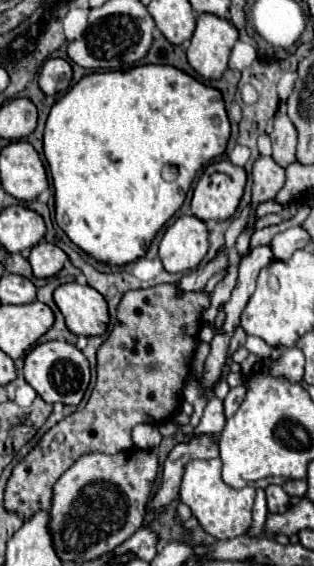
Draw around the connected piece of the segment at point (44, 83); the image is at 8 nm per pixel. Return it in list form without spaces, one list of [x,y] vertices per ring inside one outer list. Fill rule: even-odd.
[[[49,58],[41,72],[39,72],[39,88],[47,94],[47,96],[57,96],[69,90],[71,86],[71,66],[67,60],[61,58]]]

